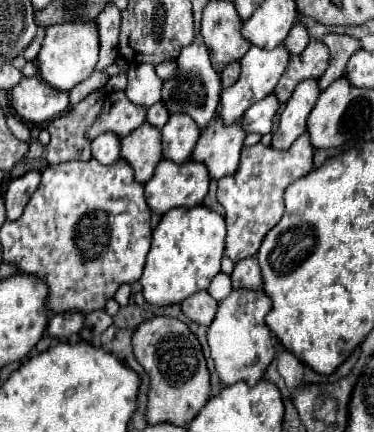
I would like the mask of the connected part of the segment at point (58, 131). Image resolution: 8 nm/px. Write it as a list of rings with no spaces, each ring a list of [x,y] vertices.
[[[91,93],[71,113],[61,115],[47,123],[51,141],[45,151],[45,159],[49,161],[49,165],[73,159],[79,161],[91,159],[91,141],[85,137],[85,131],[99,115],[101,103],[103,103],[103,93]]]

